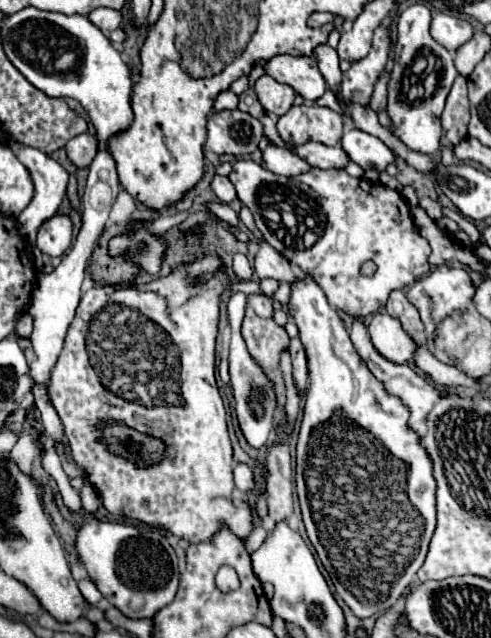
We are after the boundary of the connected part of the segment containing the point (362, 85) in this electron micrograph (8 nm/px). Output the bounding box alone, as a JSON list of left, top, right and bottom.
[340,25,390,105]

